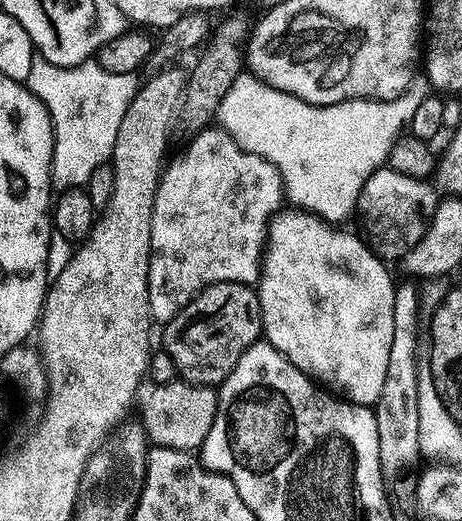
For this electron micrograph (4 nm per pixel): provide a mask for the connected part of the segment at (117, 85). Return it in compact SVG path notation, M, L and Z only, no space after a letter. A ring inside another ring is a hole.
M40 58L31 62L27 87L36 94L39 102L43 102L53 123L51 184L54 189L88 185L95 166L112 161L115 134L119 134L119 122L123 122L123 114L127 114L127 106L131 106L131 98L137 93L137 78L137 72L111 74L96 62L70 68L55 66Z

